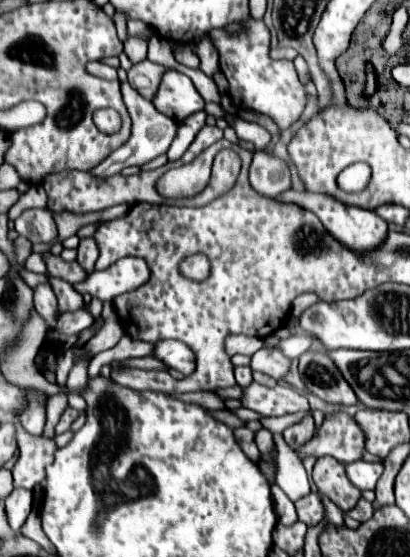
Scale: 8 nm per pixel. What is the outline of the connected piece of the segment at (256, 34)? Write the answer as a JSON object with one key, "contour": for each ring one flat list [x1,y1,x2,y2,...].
{"contour":[[252,17,248,21,250,21,248,31,242,33,242,35,226,35,222,29,214,29,212,31,214,45,218,47,218,53,220,53,220,71,226,75,228,85,230,85,228,87,228,95,230,95,234,107,254,109,256,113,262,113,262,115,270,117,280,129,288,129,304,111,306,91,304,91,304,87,302,87,302,83,298,79,298,73,296,73,292,61,288,61,288,59,276,61,276,59,270,57,270,31,264,25,264,21,256,21]]}

